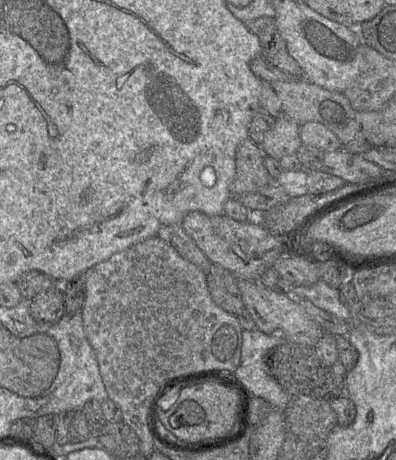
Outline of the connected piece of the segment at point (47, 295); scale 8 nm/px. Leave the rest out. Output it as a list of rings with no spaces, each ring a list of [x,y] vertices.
[[[53,283],[30,300],[31,317],[39,322],[55,323],[65,314],[61,284]]]

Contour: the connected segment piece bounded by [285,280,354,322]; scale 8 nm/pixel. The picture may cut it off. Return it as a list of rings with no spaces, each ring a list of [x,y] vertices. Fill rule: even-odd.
[[[322,280],[310,286],[294,286],[290,293],[285,294],[296,299],[308,299],[316,307],[344,322],[352,321],[354,318],[341,301],[339,290],[329,286]]]

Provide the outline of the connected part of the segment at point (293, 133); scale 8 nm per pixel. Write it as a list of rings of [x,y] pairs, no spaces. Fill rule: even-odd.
[[[276,118],[274,126],[264,133],[259,146],[265,155],[279,160],[296,154],[301,145],[300,125],[293,120]]]

